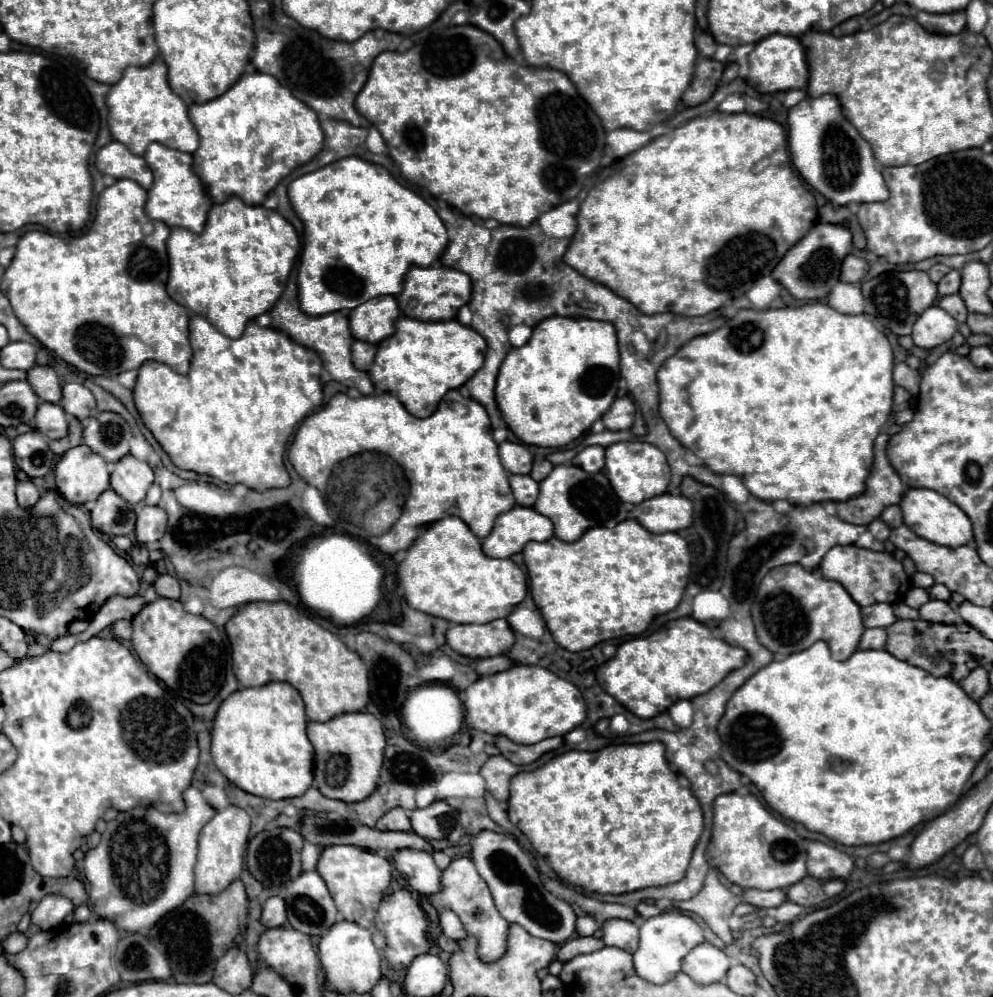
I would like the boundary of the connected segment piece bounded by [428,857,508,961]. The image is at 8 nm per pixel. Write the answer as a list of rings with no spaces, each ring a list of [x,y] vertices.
[[[468,857],[454,859],[444,871],[442,871],[442,885],[444,889],[436,893],[436,897],[428,897],[436,909],[452,909],[460,921],[464,923],[466,931],[478,937],[478,953],[484,961],[496,961],[504,955],[504,941],[508,931],[508,921],[504,921],[494,905],[494,899],[490,895],[490,889],[486,881],[478,875],[474,863]]]

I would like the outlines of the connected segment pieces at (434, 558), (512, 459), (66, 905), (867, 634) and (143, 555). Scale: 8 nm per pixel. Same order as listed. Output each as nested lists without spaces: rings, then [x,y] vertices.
[[[458,517],[440,519],[416,537],[412,547],[406,549],[404,561],[398,563],[396,575],[410,607],[464,625],[508,617],[528,591],[520,567],[512,559],[486,557],[480,539]]]
[[[500,443],[500,461],[508,473],[530,473],[532,469],[532,455],[522,443]]]
[[[46,895],[38,907],[32,911],[32,925],[36,925],[38,929],[54,929],[58,927],[64,917],[74,909],[74,905],[60,895]]]
[[[866,629],[860,639],[860,649],[884,649],[886,629]]]
[[[134,545],[130,549],[130,557],[136,565],[148,565],[148,549],[144,545]]]

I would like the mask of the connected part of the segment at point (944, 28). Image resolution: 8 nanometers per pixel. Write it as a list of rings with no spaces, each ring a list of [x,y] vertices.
[[[918,11],[916,21],[930,33],[938,35],[956,35],[966,29],[966,15],[964,11],[944,13],[944,15],[932,15],[926,11]]]

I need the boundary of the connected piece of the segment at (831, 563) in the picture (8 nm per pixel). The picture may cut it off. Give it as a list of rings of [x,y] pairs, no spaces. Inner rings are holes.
[[[856,545],[832,547],[820,563],[820,573],[822,577],[844,585],[844,589],[860,607],[874,605],[874,603],[900,603],[908,593],[908,587],[912,587],[908,575],[904,573],[902,563],[896,561],[890,553],[886,551],[876,553]]]

